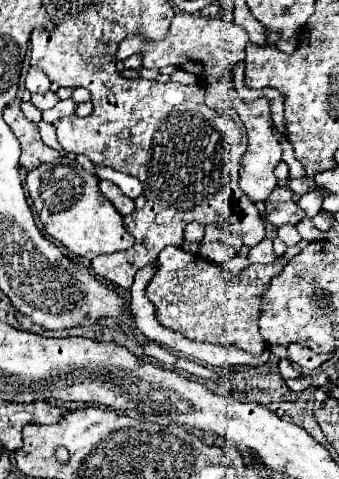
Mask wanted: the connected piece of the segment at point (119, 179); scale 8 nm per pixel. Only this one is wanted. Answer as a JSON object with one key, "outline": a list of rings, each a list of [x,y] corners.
{"outline":[[[94,164],[94,170],[96,170],[96,174],[100,178],[106,178],[106,180],[114,182],[126,196],[136,198],[136,196],[142,194],[142,184],[140,184],[138,178],[128,176],[128,174],[122,174],[122,172],[116,172],[116,170],[108,168],[108,166],[98,166],[98,164]]]}

